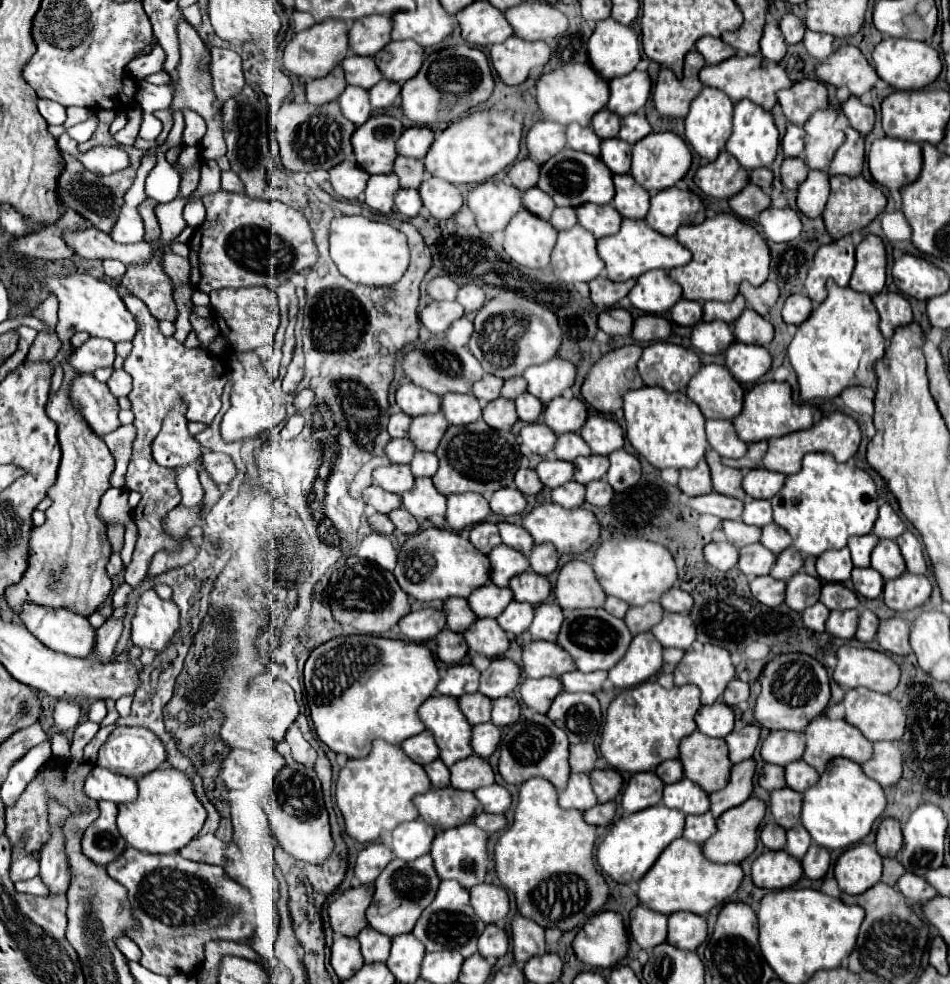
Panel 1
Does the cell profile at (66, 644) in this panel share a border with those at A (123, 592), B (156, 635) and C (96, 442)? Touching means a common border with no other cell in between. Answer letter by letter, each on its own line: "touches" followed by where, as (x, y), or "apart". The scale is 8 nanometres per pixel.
A: apart
B: apart
C: touches (31, 603)

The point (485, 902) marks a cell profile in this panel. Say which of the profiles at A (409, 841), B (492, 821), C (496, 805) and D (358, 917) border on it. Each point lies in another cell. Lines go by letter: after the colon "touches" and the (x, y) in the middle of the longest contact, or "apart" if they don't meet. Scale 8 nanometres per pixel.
A: apart
B: apart
C: apart
D: apart

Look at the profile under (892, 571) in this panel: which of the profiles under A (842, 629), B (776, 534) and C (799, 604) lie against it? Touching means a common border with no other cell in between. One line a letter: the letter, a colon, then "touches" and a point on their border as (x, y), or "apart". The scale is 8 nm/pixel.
A: apart
B: apart
C: apart

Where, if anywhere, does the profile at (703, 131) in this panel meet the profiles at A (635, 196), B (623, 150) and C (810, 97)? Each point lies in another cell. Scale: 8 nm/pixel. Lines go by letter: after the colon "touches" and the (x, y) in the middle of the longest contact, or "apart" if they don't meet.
A: apart
B: apart
C: apart

